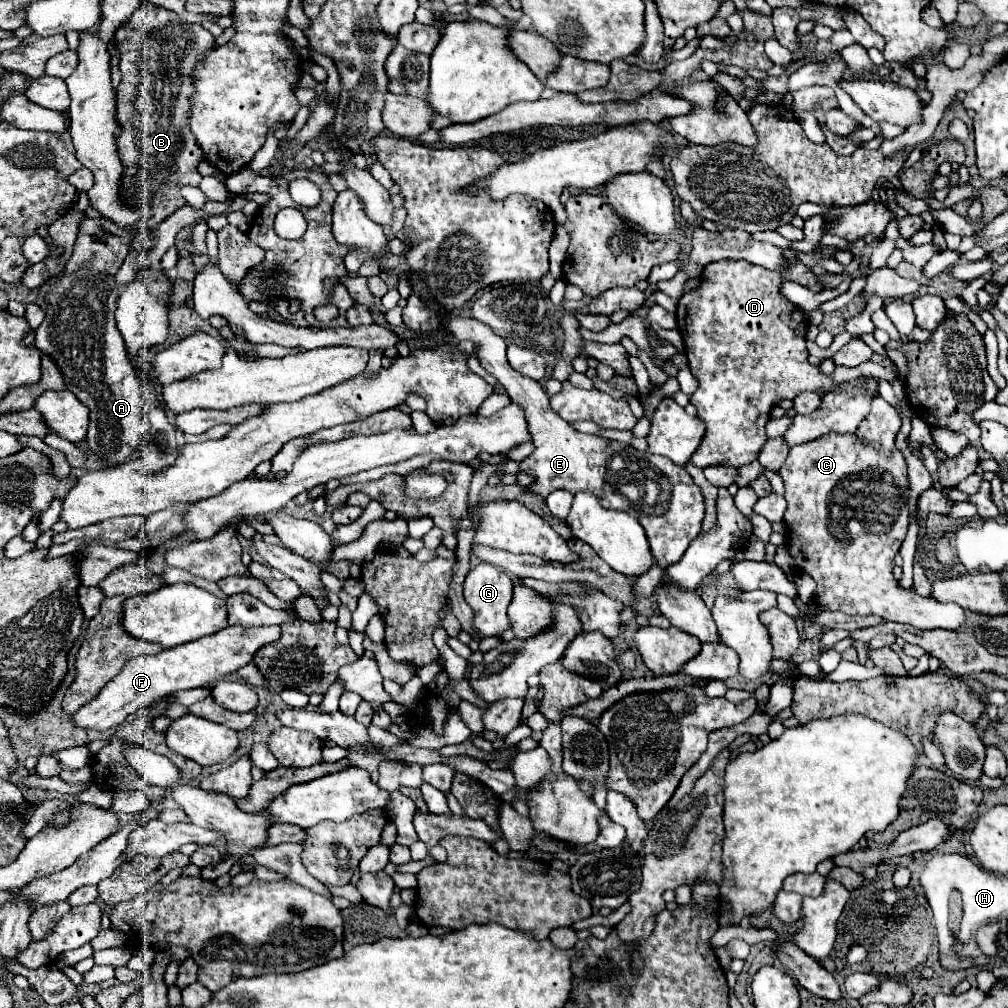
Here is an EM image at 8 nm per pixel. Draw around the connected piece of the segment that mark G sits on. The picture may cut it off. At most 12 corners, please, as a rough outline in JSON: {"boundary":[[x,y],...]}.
{"boundary":[[480,562],[464,598],[480,638],[510,628],[512,580]]}

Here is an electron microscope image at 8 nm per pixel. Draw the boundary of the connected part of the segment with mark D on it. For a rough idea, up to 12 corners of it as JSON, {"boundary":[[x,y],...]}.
{"boundary":[[746,260],[704,266],[676,318],[702,420],[664,398],[650,454],[756,460],[776,402],[836,388],[808,362],[824,286]]}

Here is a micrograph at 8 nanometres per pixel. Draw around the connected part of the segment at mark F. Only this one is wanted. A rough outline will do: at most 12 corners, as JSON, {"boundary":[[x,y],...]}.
{"boundary":[[228,626],[130,660],[72,718],[110,730],[146,704],[218,682],[280,626]]}

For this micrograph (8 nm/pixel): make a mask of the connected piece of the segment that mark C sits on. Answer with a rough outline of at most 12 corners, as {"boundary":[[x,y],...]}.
{"boundary":[[854,434],[790,448],[788,552],[824,610],[958,630],[904,590],[910,484]]}

